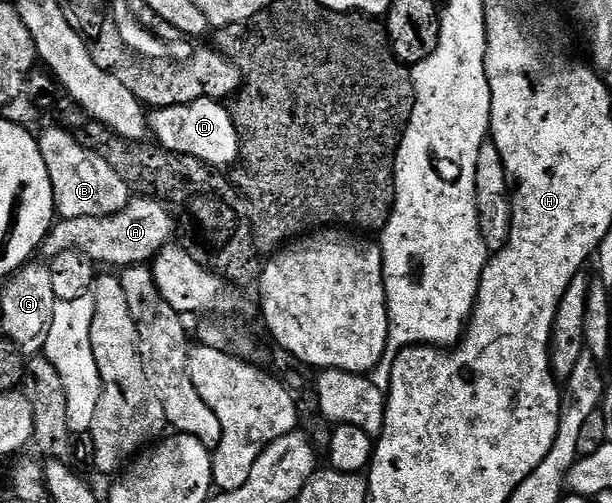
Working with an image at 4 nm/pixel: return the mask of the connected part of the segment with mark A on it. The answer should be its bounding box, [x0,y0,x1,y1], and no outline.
[41,194,177,269]

